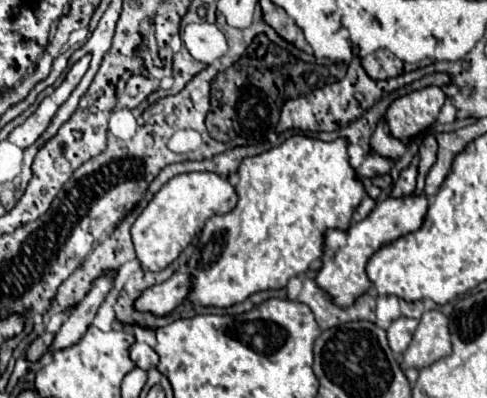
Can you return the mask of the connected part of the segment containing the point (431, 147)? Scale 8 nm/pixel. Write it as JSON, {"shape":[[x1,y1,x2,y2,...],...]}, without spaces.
{"shape":[[427,134,419,146,419,162,417,162,417,168,419,168,419,174,417,174,417,188,413,190,413,196,421,196,423,194,423,184,425,184,425,174,429,172,429,168,433,166,435,162,435,156,437,156,437,142,435,142,435,136,433,134]]}

